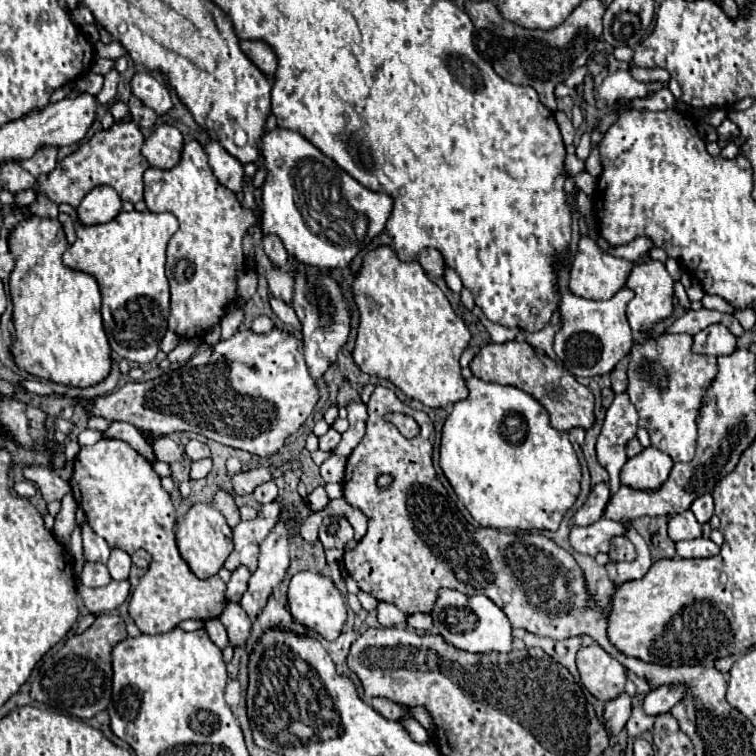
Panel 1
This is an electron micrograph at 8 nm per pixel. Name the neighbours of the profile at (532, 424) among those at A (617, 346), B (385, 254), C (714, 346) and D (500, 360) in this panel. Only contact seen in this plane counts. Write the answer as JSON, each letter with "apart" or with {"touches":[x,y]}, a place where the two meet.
{"A":"apart","B":{"touches":[463,398]},"C":"apart","D":{"touches":[528,394]}}

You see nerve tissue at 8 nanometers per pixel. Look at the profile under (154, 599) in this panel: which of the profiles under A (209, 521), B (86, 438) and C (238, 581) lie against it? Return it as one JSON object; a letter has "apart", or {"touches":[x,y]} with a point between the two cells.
{"A":{"touches":[186,561]},"B":{"touches":[91,444]},"C":{"touches":[225,593]}}

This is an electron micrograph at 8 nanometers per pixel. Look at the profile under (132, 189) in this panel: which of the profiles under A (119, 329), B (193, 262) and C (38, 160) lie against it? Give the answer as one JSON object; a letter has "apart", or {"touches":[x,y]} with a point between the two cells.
{"A":{"touches":[68,204]},"B":{"touches":[143,182]},"C":{"touches":[49,172]}}

